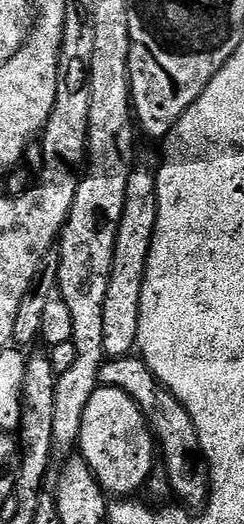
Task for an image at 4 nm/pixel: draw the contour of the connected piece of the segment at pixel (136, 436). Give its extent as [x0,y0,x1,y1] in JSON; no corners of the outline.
[78,387,158,495]

